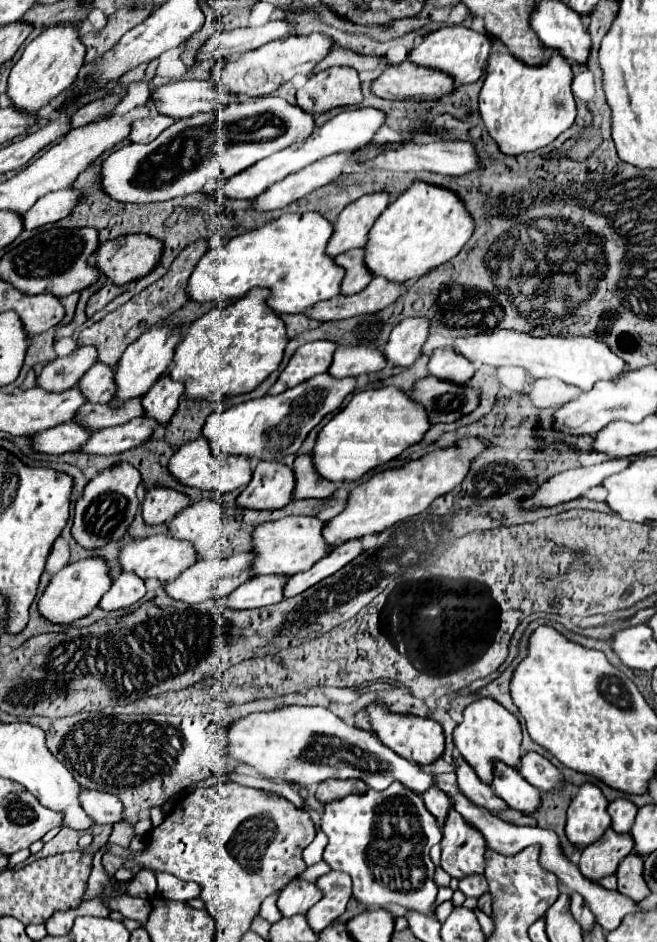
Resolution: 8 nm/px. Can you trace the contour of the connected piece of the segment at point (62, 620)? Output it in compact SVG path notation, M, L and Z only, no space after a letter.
M89 557L89 559L83 559L83 561L77 561L77 563L63 567L51 579L47 589L43 591L43 595L37 603L39 615L43 619L47 619L49 623L55 623L55 625L71 625L77 619L87 617L97 607L103 593L107 593L111 587L111 577L107 571L109 569L107 569L105 561L99 557Z

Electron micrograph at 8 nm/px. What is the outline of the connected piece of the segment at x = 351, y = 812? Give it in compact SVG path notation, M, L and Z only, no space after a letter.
M391 785L383 793L369 789L365 795L349 795L345 801L333 801L325 805L321 831L329 839L323 861L331 869L351 875L353 891L361 889L361 895L355 897L359 903L367 907L399 903L419 913L431 909L437 885L433 883L435 865L429 859L429 849L441 841L441 829L417 793L409 793L403 785Z

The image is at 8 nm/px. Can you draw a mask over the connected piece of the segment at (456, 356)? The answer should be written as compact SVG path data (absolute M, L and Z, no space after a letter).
M445 345L435 351L435 355L429 361L429 373L437 379L445 379L451 383L465 385L471 381L475 373L475 365L467 361L461 353L457 353L453 347Z

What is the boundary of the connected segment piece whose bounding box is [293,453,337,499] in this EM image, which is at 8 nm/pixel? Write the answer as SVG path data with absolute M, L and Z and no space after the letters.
M297 455L295 465L293 465L295 473L297 473L297 491L295 491L295 499L307 499L307 497L317 497L317 499L325 499L331 497L337 489L337 485L333 481L323 479L315 465L311 455Z

